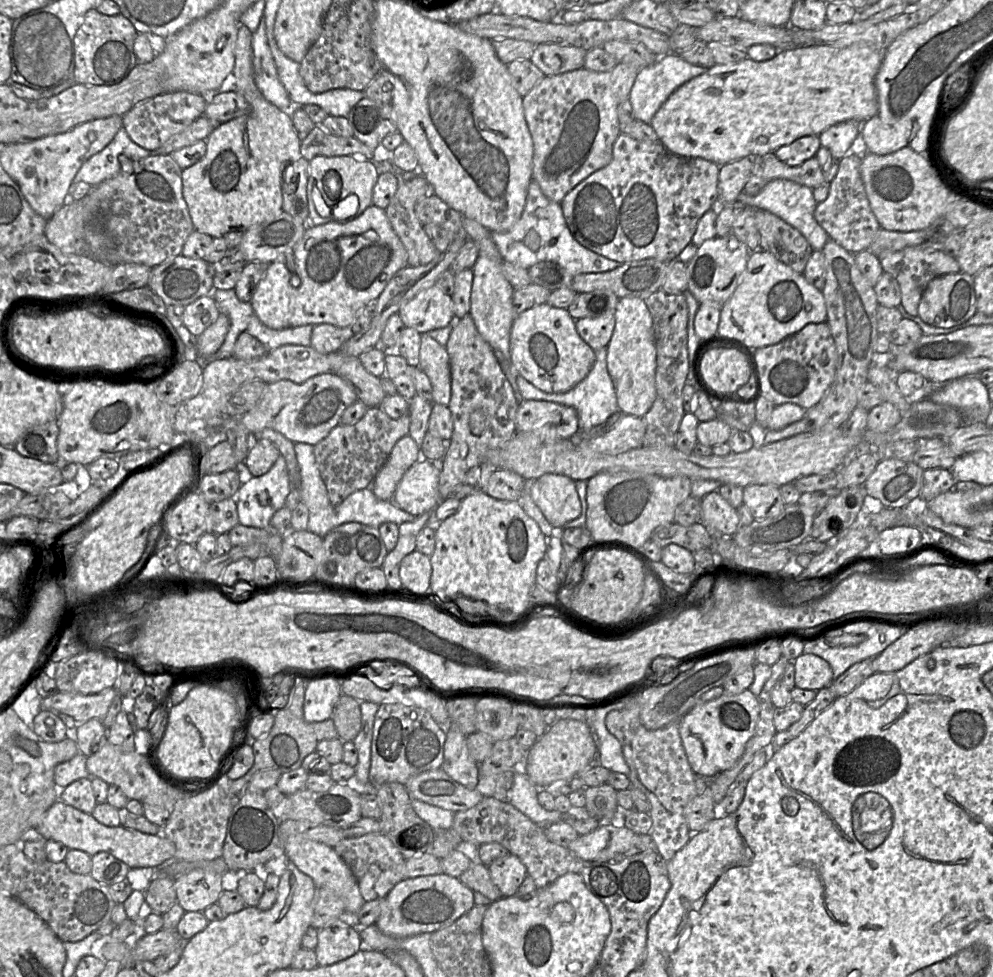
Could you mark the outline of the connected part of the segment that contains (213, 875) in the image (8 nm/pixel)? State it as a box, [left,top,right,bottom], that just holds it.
[174,869,222,912]

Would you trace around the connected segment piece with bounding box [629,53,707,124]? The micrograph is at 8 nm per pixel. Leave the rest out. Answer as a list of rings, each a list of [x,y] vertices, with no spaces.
[[[675,53],[661,56],[652,65],[642,68],[629,94],[634,119],[650,124],[655,113],[677,88],[706,71],[707,68],[693,65]]]

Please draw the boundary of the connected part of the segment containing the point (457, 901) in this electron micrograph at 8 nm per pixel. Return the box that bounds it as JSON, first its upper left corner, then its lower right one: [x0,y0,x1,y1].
[375,873,474,937]

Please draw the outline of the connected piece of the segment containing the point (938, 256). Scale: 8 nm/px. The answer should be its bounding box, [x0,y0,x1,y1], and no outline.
[880,248,961,316]

